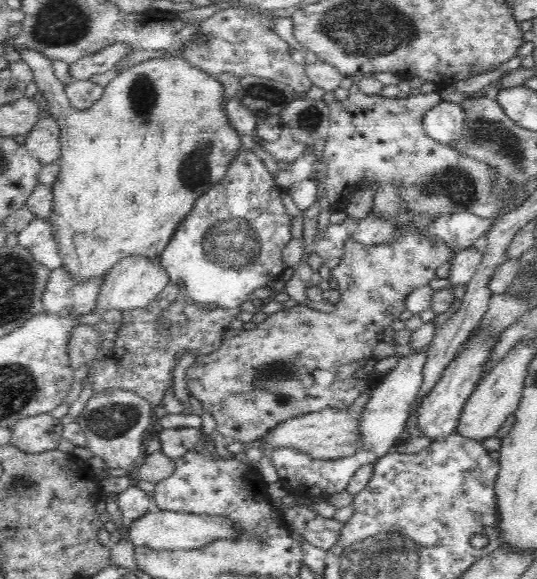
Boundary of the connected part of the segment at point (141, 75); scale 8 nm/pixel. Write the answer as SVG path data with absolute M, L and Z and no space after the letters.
M20 47L18 51L21 58L33 70L33 80L38 86L38 91L46 97L46 101L50 106L48 111L50 117L56 120L61 131L61 158L58 161L60 162L60 174L58 174L56 182L51 185L53 205L48 219L52 222L52 227L56 231L56 241L58 241L59 253L62 257L62 267L76 284L83 284L90 278L104 276L116 263L123 258L128 258L128 256L158 257L172 240L172 236L174 236L176 228L179 228L180 222L193 209L195 202L213 184L220 183L220 180L223 180L224 176L228 174L231 161L236 159L236 156L242 150L241 137L232 129L232 125L230 125L230 121L224 113L226 99L224 99L224 89L222 89L220 82L214 80L210 74L200 70L200 68L194 68L185 58L168 54L162 58L152 58L152 60L139 62L118 72L116 77L106 85L101 100L98 100L91 108L79 110L72 106L64 90L63 82L56 77L53 60L46 58L42 53L32 48Z

